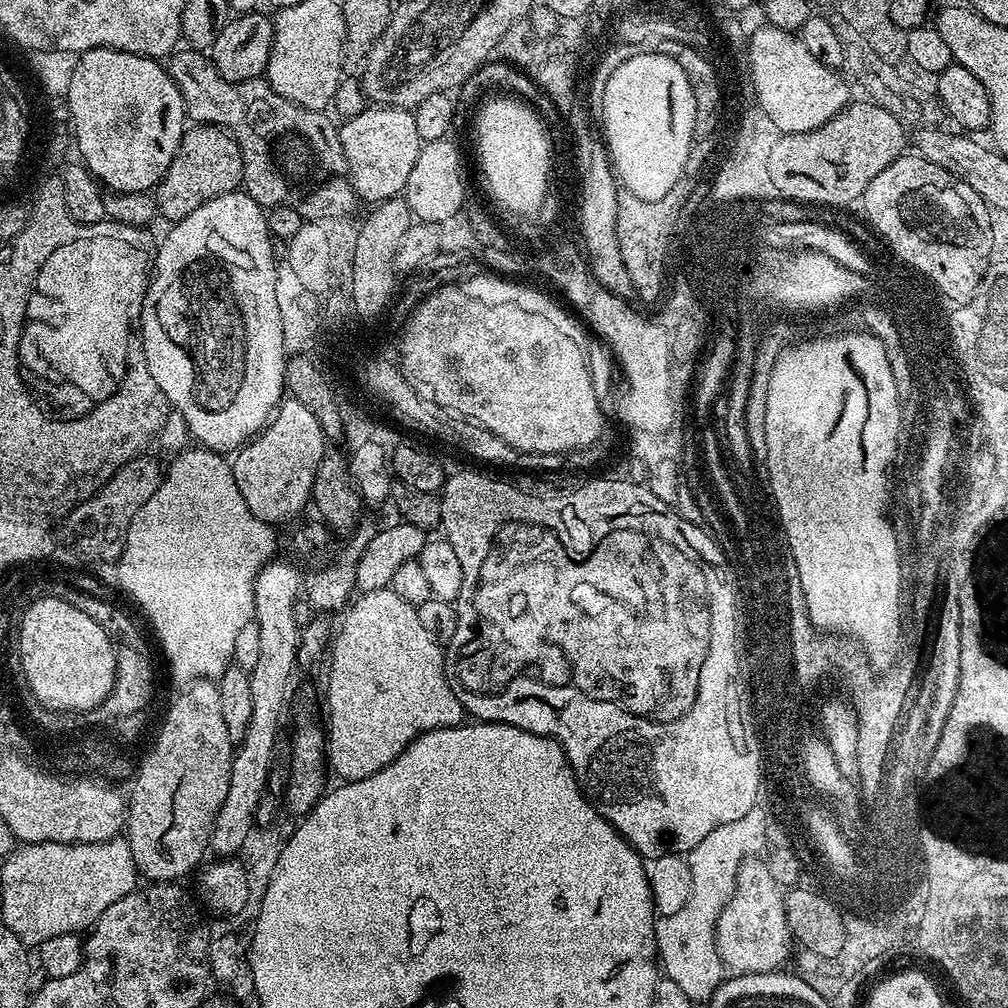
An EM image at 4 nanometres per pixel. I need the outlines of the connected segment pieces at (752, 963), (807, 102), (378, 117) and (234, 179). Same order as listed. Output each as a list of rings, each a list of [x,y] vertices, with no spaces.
[[[749,858],[744,861],[744,865],[740,868],[740,873],[736,879],[736,889],[730,898],[730,902],[726,902],[726,906],[722,910],[722,914],[716,923],[716,945],[720,957],[724,960],[725,967],[733,970],[735,973],[764,972],[764,954],[768,956],[770,952],[766,952],[762,948],[762,938],[758,938],[758,926],[754,922],[752,916],[748,916],[748,910],[774,910],[778,908],[778,904],[786,903],[785,889],[776,881],[771,867],[764,865],[760,858]]]
[[[771,26],[763,27],[757,32],[753,31],[747,40],[748,74],[754,76],[756,88],[760,87],[763,106],[768,108],[768,113],[788,132],[814,130],[830,118],[834,118],[834,114],[841,112],[850,100],[850,88],[845,77],[839,71],[822,66],[822,62],[818,62],[818,58],[814,58],[814,54],[810,54],[806,46],[802,46],[797,33],[778,30]]]
[[[368,106],[357,116],[345,119],[338,131],[348,163],[346,172],[357,197],[368,206],[397,199],[410,178],[410,170],[414,170],[414,162],[418,162],[422,143],[412,112],[407,108]]]
[[[196,124],[185,131],[182,142],[176,151],[174,162],[170,162],[166,174],[154,189],[157,213],[161,217],[165,216],[168,222],[182,220],[203,203],[210,202],[211,199],[218,198],[219,195],[237,191],[241,187],[243,178],[244,159],[232,133],[223,128],[215,128],[213,124]]]

